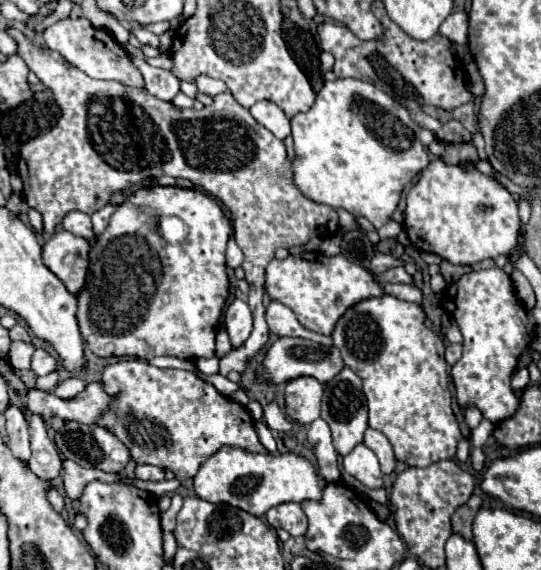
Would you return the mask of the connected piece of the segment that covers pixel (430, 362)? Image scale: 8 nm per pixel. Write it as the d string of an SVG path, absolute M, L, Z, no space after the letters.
M384 294L350 306L346 314L336 322L336 328L332 332L334 346L340 348L344 364L352 368L364 382L364 394L370 410L370 426L380 430L390 440L396 460L418 468L430 466L438 460L454 458L456 446L462 438L458 420L452 410L452 392L448 364L444 360L444 344L430 328L426 328L424 322L426 312L420 304Z

